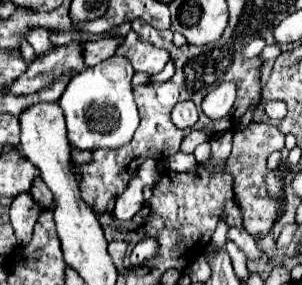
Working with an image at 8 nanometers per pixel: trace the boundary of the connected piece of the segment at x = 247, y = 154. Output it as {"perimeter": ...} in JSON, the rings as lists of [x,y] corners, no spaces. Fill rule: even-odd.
{"perimeter":[[[252,123],[248,127],[248,131],[234,133],[232,153],[230,153],[228,161],[224,163],[224,171],[232,175],[232,191],[234,191],[236,203],[238,203],[242,219],[244,219],[244,229],[252,237],[264,237],[274,227],[278,205],[274,199],[268,197],[268,191],[262,181],[262,167],[266,173],[268,171],[268,167],[266,167],[268,155],[272,151],[282,151],[282,149],[284,149],[284,135],[274,125]]]}

